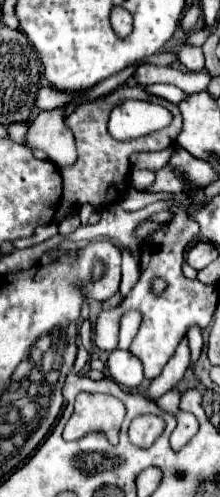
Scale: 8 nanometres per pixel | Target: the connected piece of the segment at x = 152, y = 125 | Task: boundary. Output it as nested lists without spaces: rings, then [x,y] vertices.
[[[127,100],[113,108],[109,120],[109,134],[115,140],[123,142],[135,140],[169,126],[171,120],[171,112],[159,104]]]

